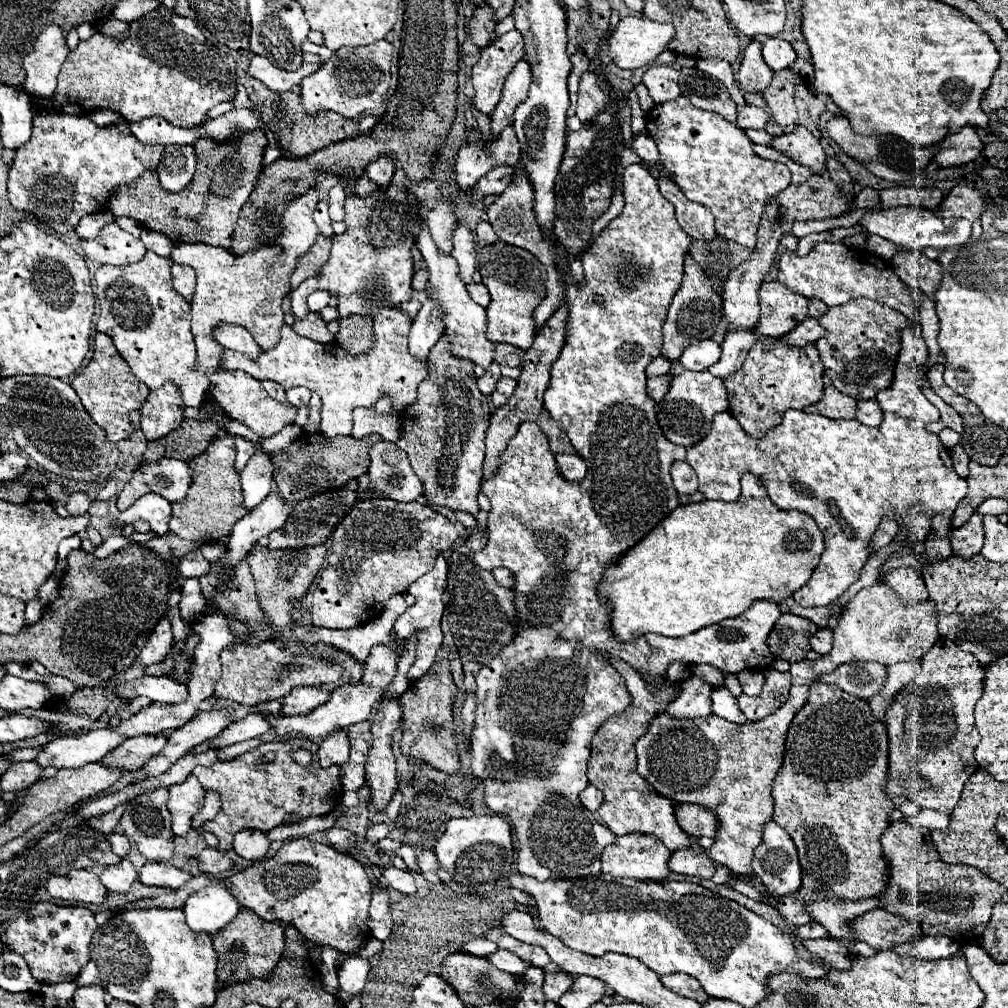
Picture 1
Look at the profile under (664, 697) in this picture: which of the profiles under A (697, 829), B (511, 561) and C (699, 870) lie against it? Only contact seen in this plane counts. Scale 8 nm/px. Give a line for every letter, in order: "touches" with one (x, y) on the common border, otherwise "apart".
A: touches (678, 823)
B: touches (621, 711)
C: touches (683, 848)

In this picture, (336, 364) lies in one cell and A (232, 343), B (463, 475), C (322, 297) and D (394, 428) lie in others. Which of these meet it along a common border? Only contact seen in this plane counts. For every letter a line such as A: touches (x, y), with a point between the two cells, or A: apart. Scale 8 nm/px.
A: touches (244, 355)
B: touches (417, 388)
C: apart
D: touches (352, 416)

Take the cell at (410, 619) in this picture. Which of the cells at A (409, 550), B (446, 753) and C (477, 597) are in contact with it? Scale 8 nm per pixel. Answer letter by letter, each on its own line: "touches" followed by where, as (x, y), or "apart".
A: touches (424, 574)
B: touches (429, 667)
C: touches (446, 585)

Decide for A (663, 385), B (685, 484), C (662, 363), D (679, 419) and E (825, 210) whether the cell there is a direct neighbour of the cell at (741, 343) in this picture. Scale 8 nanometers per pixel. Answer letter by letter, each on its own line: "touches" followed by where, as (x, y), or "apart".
A: apart
B: apart
C: apart
D: touches (715, 375)
E: touches (740, 330)

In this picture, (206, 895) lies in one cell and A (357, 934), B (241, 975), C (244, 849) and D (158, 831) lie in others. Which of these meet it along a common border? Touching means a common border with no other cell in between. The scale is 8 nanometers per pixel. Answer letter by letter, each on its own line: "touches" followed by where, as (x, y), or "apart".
A: touches (212, 884)
B: touches (228, 924)
C: apart
D: apart

